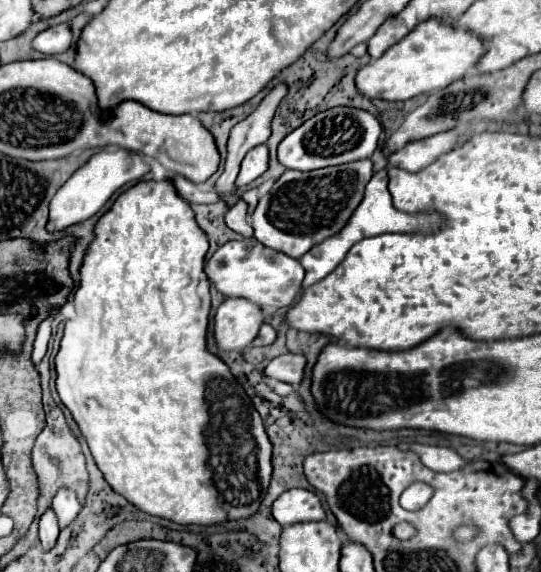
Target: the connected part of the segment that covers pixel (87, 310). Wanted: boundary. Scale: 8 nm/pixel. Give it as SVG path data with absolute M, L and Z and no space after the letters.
M171 179L139 181L137 185L129 187L115 199L111 209L97 221L93 233L95 233L95 239L89 243L83 263L79 267L81 283L73 297L77 315L65 323L61 347L55 357L55 369L57 369L59 397L63 405L71 411L81 433L85 435L95 463L103 471L107 483L113 485L115 493L127 497L127 501L135 503L135 507L143 509L145 513L171 519L179 525L191 525L191 523L211 525L211 523L221 523L227 519L243 519L243 517L253 515L267 495L267 485L273 473L271 441L263 429L263 421L259 413L255 411L253 403L245 395L243 387L237 385L231 371L227 371L227 365L223 365L223 361L211 355L205 347L211 297L209 297L209 279L203 271L203 261L205 261L209 243L207 243L205 231L195 221L195 213L189 201L185 201L177 193Z

